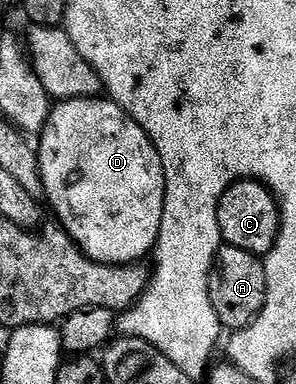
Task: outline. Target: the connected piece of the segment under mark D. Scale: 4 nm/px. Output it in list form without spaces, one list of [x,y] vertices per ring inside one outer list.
[[[102,96],[78,97],[72,101],[58,102],[52,108],[51,117],[38,138],[37,152],[46,204],[49,206],[49,209],[49,204],[51,204],[51,209],[55,212],[56,219],[59,220],[56,222],[69,234],[72,241],[82,249],[87,257],[92,257],[93,260],[100,261],[106,265],[130,265],[142,262],[144,260],[143,256],[146,253],[148,256],[154,250],[155,244],[159,242],[161,219],[165,211],[165,191],[167,190],[165,187],[165,171],[161,167],[161,155],[157,155],[157,147],[153,147],[149,135],[145,135],[143,128],[117,102],[104,99]]]

